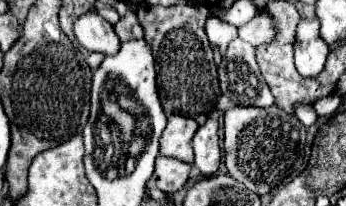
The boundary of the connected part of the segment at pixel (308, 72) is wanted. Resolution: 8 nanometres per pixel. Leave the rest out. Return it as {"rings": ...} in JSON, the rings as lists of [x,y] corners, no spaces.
{"rings":[[[302,19],[294,45],[298,73],[302,77],[316,77],[324,69],[328,53],[330,47],[320,37],[318,19]]]}

